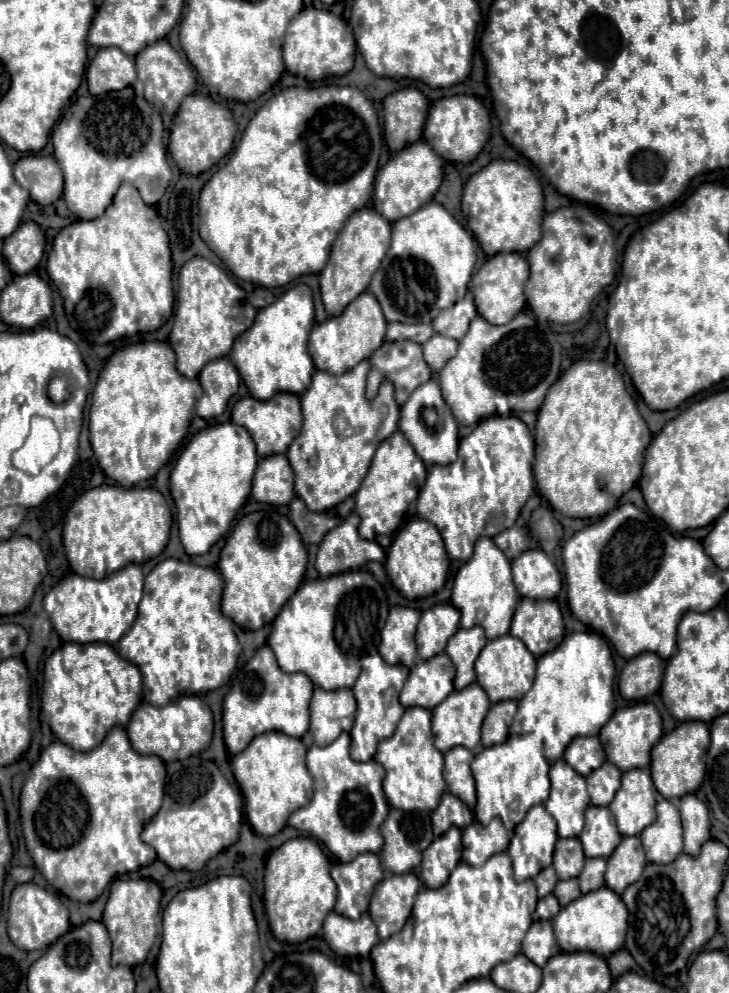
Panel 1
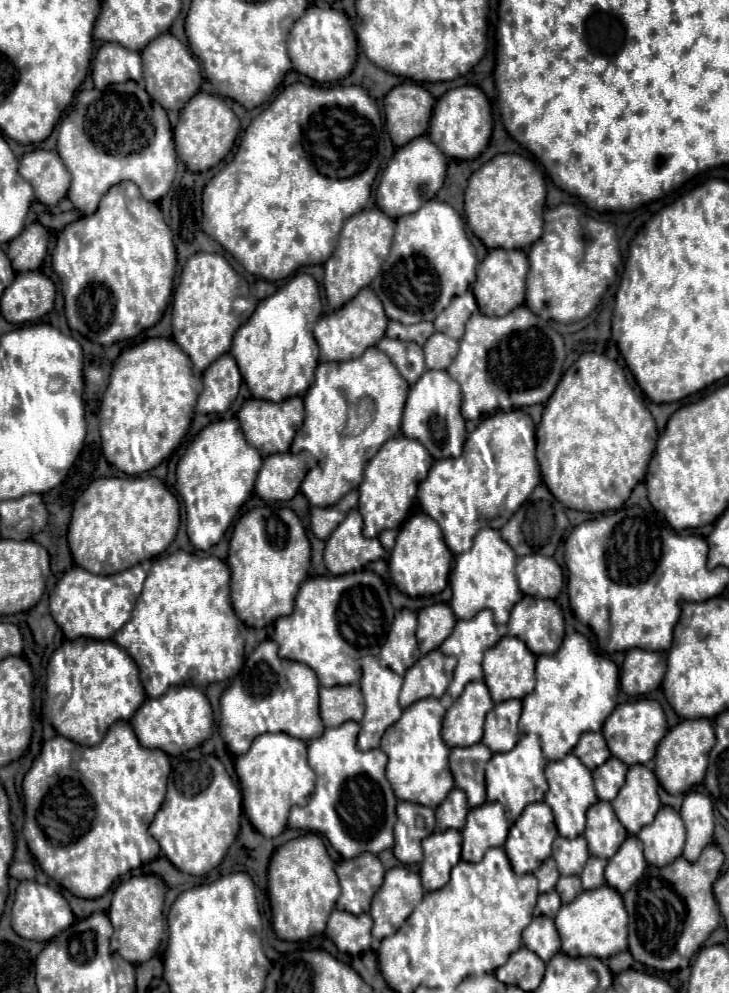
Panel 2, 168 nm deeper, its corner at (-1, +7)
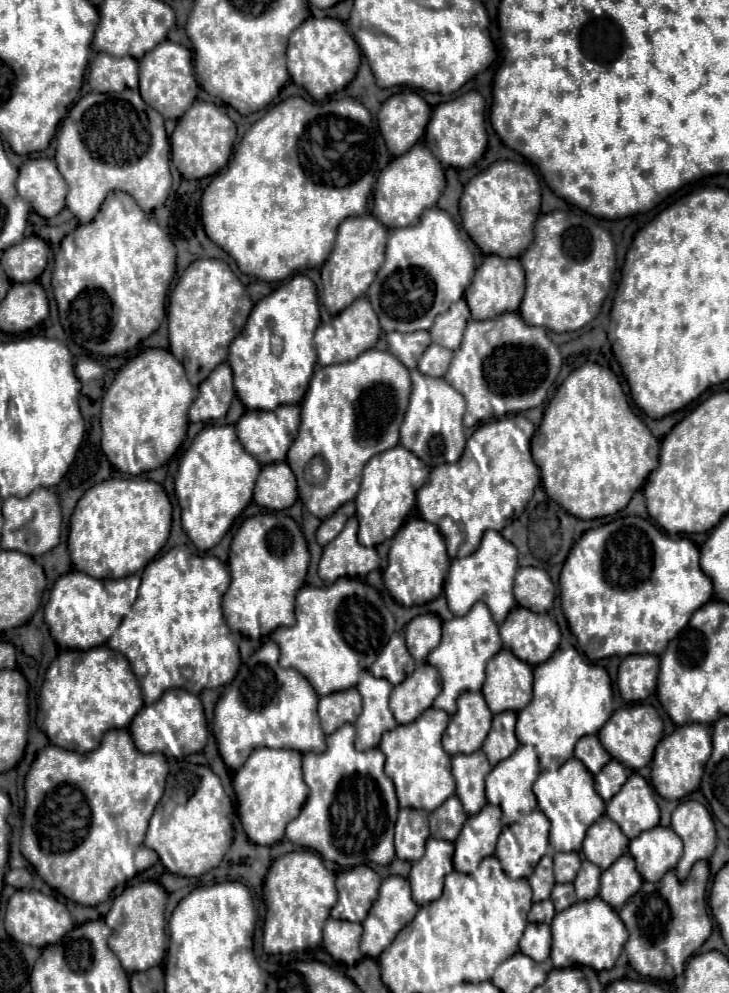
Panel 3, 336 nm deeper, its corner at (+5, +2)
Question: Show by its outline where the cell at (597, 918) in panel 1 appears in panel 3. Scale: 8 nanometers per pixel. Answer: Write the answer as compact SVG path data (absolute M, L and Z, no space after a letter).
M599 896L593 900L577 902L571 908L555 914L551 922L551 934L553 934L553 946L551 946L553 968L589 966L597 972L609 970L615 966L615 960L619 958L623 944L627 942L627 936L629 936L619 914Z

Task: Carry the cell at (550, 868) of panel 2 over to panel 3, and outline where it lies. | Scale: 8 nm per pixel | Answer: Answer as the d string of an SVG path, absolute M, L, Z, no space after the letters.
M547 854L545 858L541 858L541 862L535 866L535 872L529 878L529 884L533 888L533 902L541 902L547 900L553 886L555 886L555 878L553 878L553 858L551 854Z

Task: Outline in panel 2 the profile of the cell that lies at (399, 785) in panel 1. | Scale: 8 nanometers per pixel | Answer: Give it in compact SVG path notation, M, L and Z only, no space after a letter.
M427 697L415 701L403 711L403 717L387 729L381 739L381 749L387 753L387 779L399 801L421 803L437 807L443 797L453 789L453 775L449 769L449 747L441 739L441 721L445 707L439 699Z

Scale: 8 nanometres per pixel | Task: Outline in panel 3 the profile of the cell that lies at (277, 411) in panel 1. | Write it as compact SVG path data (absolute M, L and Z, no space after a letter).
M279 406L273 412L263 412L263 410L251 410L241 416L237 422L237 436L245 450L257 458L259 464L269 464L269 462L285 462L287 450L293 444L293 438L297 436L297 426L299 426L299 406Z

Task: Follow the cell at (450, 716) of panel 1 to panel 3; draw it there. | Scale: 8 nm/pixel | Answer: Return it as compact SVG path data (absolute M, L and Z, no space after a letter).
M463 692L457 700L457 712L443 732L443 748L449 756L477 752L489 730L493 714L485 706L481 692Z

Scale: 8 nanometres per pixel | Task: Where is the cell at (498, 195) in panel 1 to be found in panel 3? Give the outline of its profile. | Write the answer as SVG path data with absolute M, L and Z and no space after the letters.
M503 160L493 162L487 170L471 178L463 190L463 196L459 200L459 210L463 218L463 228L469 232L473 242L485 252L485 254L497 254L501 258L521 258L521 254L527 250L527 246L533 240L533 226L539 216L539 204L541 204L541 192L539 192L539 180L531 166Z

